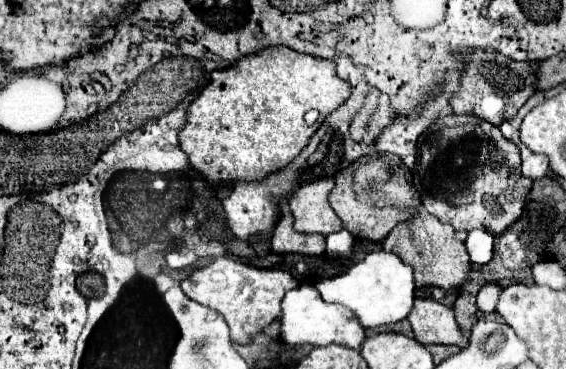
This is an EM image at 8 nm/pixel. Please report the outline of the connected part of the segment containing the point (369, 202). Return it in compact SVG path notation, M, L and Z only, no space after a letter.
M371 154L355 160L335 176L335 188L329 194L329 204L341 218L343 228L355 238L381 242L399 222L417 216L421 194L405 176L403 160L393 154Z

